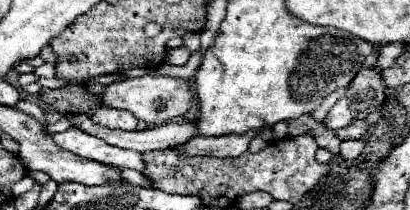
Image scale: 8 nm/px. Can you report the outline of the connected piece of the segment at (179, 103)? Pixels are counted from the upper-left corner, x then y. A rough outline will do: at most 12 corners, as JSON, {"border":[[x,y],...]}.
{"border":[[144,74],[102,92],[104,106],[154,126],[186,114],[188,80]]}

